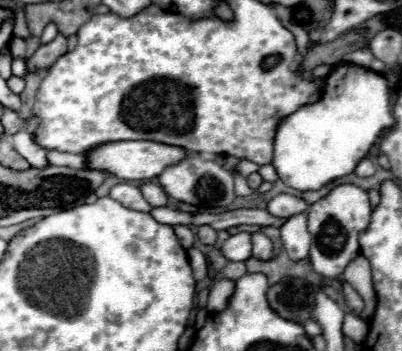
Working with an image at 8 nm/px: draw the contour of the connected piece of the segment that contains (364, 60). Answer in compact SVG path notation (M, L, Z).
M360 49L360 51L354 51L350 55L346 55L346 61L348 63L354 63L354 65L360 65L360 67L370 67L374 55L370 49Z

